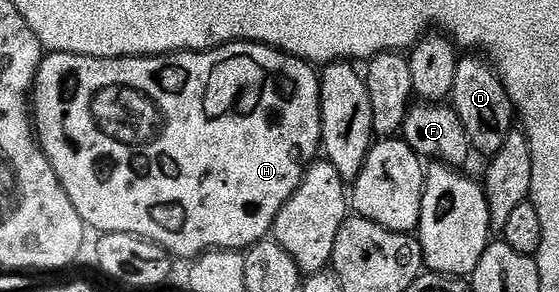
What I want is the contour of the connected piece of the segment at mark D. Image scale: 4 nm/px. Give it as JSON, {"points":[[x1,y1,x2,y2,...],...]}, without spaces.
{"points":[[465,55,458,60,451,107,463,123,463,131,467,131,470,146,476,152,478,149,479,152,485,153,486,158,495,156,503,147,505,136,514,132,515,110,511,99,497,77,497,70,480,56]]}

